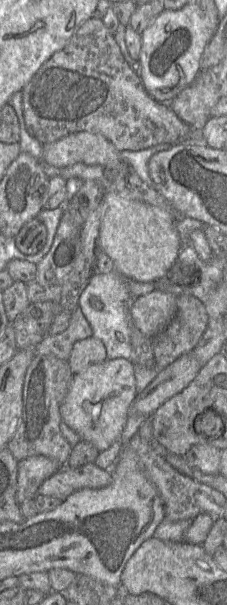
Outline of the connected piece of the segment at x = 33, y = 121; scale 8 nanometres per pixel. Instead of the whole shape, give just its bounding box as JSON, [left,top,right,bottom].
[22,17,201,151]

